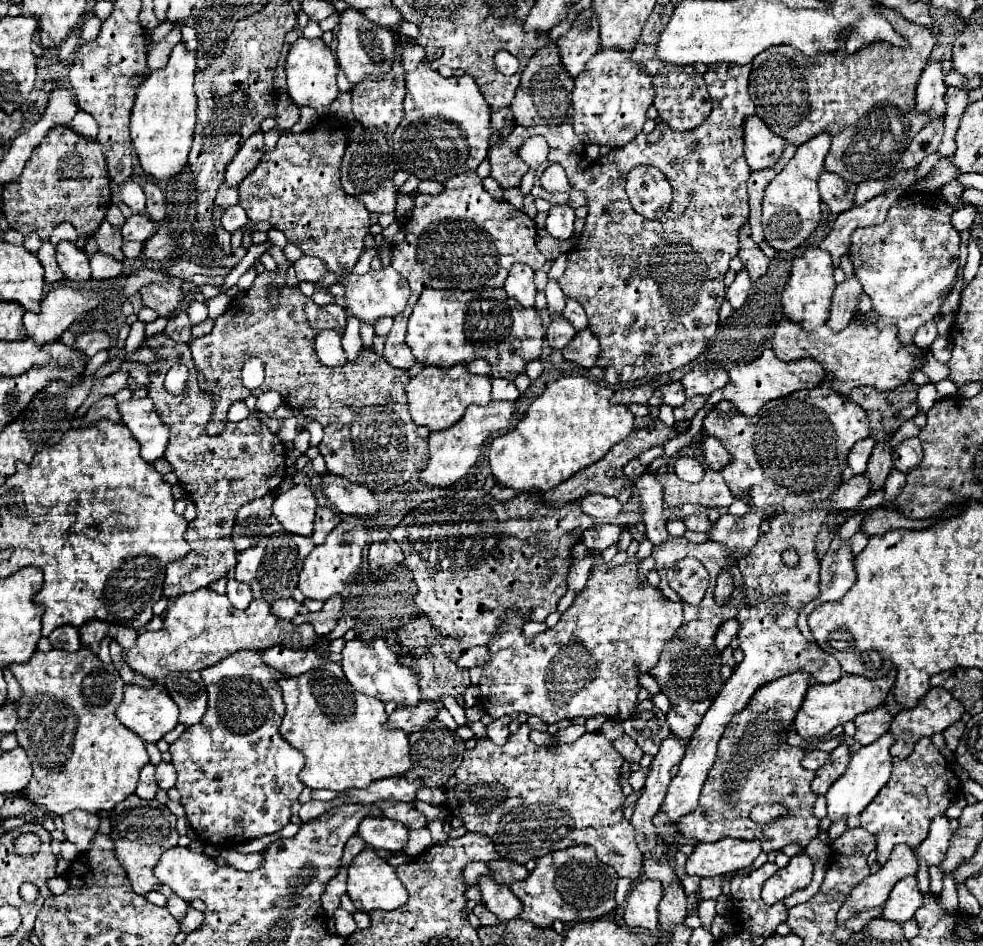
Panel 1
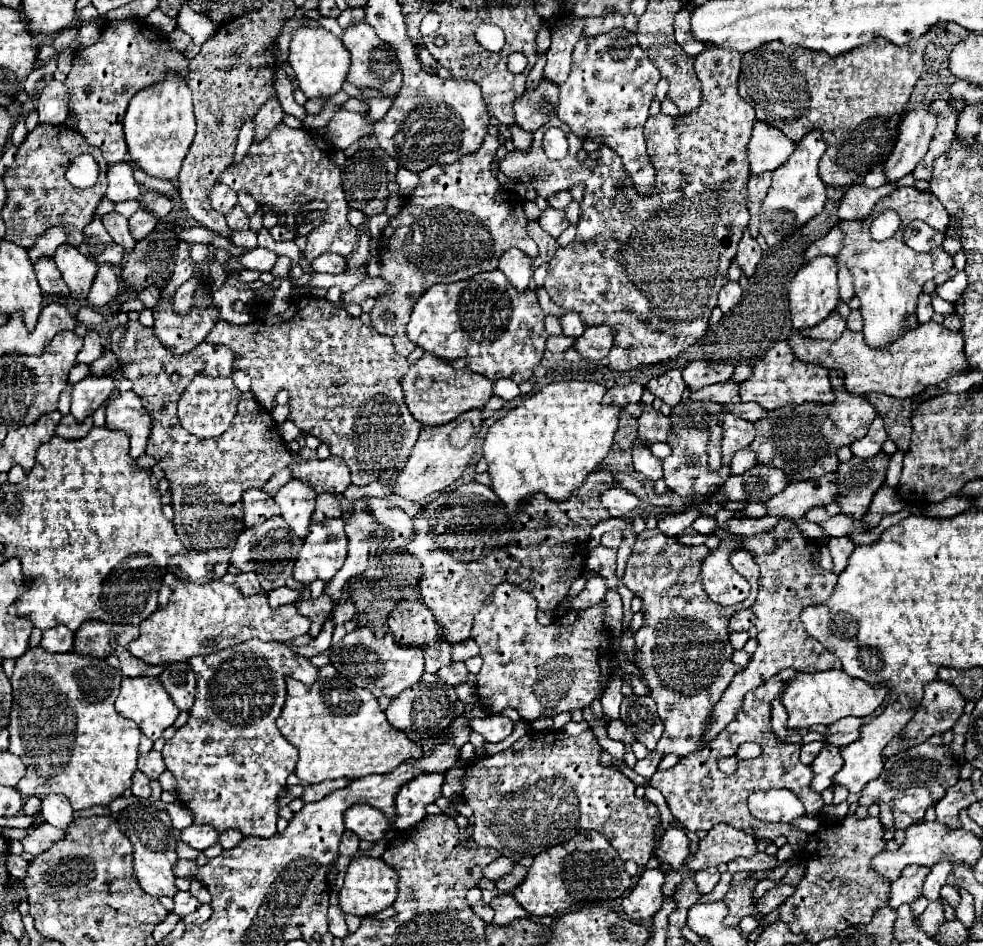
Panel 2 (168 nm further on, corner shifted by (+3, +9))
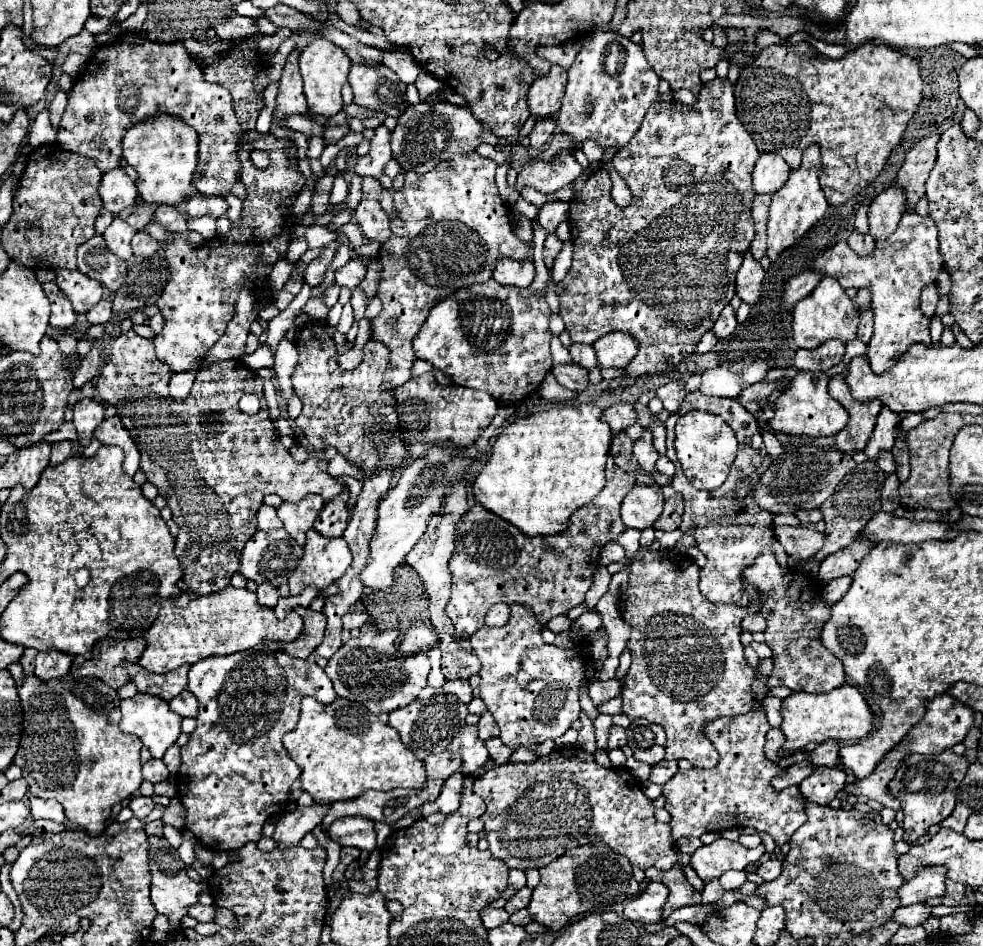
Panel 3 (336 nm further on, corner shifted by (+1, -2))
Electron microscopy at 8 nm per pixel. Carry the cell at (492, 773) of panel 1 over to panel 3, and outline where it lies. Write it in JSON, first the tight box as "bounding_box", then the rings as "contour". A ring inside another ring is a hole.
{"bounding_box":[474,747,678,871],"contour":[[[560,747],[534,763],[508,763],[488,771],[488,775],[474,781],[474,793],[486,801],[484,821],[490,851],[502,859],[508,869],[540,869],[566,851],[594,841],[604,841],[616,853],[626,855],[634,867],[658,867],[668,871],[676,865],[678,855],[670,839],[670,827],[656,821],[654,803],[642,791],[642,783],[624,767],[602,767],[582,747]]]}

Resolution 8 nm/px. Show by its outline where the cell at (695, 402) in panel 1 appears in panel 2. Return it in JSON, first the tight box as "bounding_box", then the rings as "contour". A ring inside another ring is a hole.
{"bounding_box":[690,380,740,402],"contour":[[[728,380],[724,384],[714,384],[714,386],[706,386],[698,392],[692,392],[690,394],[690,400],[694,402],[740,402],[740,396],[738,396],[738,384]]]}

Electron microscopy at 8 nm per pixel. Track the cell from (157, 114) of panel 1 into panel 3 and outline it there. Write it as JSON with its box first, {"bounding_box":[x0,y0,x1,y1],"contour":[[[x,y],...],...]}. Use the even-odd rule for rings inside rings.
{"bounding_box":[122,115,198,205],"contour":[[[158,115],[146,119],[144,123],[128,129],[122,145],[124,159],[130,167],[136,169],[138,195],[146,203],[158,205],[178,205],[190,199],[192,195],[192,175],[198,163],[198,141],[196,131],[182,123],[182,119],[172,115]]]}

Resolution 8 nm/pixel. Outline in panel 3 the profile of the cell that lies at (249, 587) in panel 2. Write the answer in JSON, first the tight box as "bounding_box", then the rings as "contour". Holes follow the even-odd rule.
{"bounding_box":[256,583,280,609],"contour":[[[270,583],[258,585],[256,595],[258,595],[258,603],[260,603],[260,605],[266,605],[266,607],[270,607],[270,609],[272,609],[272,607],[278,603],[278,599],[280,599],[276,587],[272,587]]]}

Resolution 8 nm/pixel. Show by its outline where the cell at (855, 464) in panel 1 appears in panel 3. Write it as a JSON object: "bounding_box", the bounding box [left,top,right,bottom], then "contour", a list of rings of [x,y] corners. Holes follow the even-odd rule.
{"bounding_box":[864,407,902,459],"contour":[[[882,407],[880,415],[878,415],[878,421],[876,421],[876,427],[874,427],[874,433],[872,433],[868,445],[864,447],[864,453],[870,459],[876,459],[882,449],[890,451],[894,447],[894,441],[896,441],[894,435],[896,435],[896,429],[898,429],[900,421],[902,421],[900,415],[896,415],[888,407]]]}

